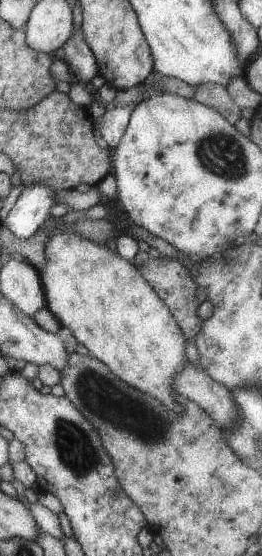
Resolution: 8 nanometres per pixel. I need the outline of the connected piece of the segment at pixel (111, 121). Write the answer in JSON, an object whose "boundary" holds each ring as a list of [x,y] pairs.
{"boundary":[[[134,103],[124,105],[124,108],[118,105],[115,109],[106,109],[101,118],[94,119],[94,126],[97,124],[98,131],[111,150],[114,150],[114,147],[120,143],[120,139],[122,139],[122,135],[126,131],[130,117],[135,109],[136,105]]]}

